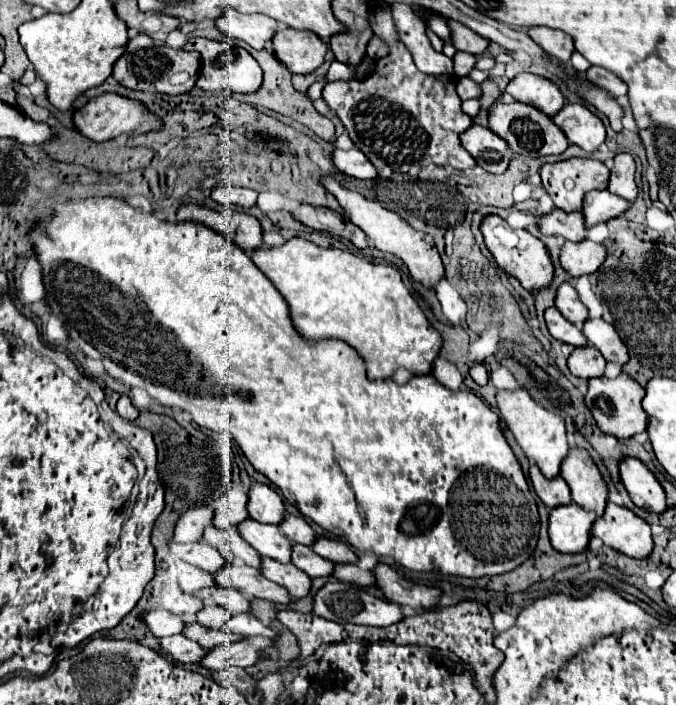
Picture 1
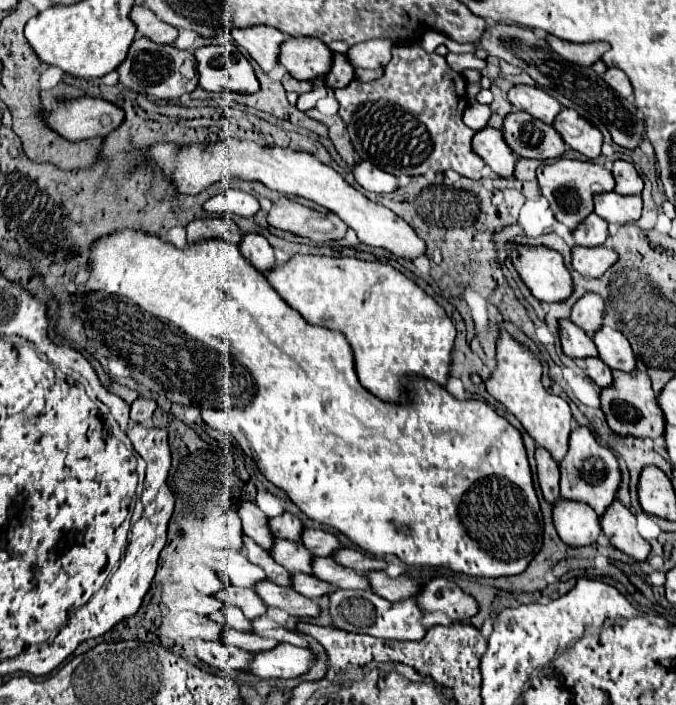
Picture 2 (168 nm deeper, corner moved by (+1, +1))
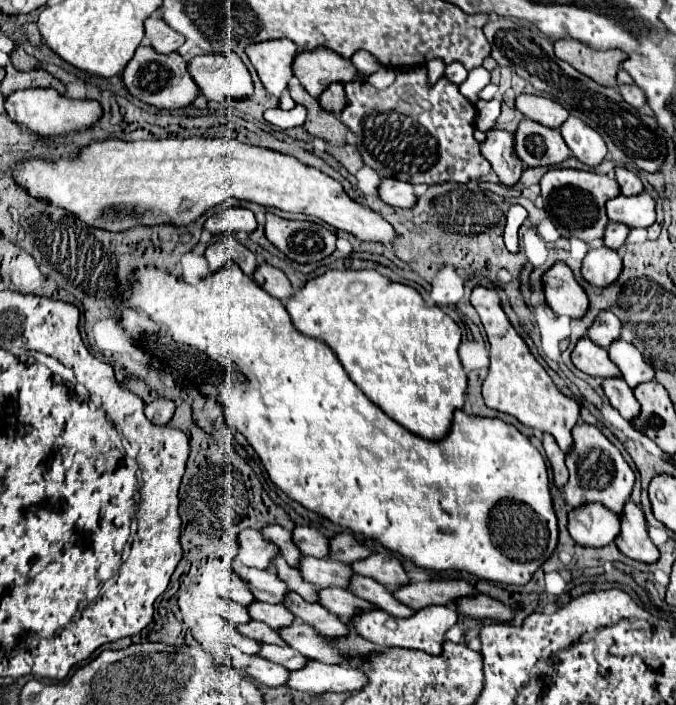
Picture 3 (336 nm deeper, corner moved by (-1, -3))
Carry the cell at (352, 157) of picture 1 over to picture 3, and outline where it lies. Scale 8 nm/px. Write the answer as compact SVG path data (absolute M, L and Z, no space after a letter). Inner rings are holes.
M382 179L380 187L378 187L378 197L392 205L392 207L402 207L408 209L416 203L416 195L412 191L410 183L402 183L398 179Z

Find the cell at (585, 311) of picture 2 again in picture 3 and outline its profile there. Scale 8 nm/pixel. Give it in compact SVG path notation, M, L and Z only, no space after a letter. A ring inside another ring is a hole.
M604 309L604 311L598 313L596 321L588 327L588 337L596 345L600 345L600 347L606 349L614 339L618 339L620 327L622 327L620 319L610 309Z

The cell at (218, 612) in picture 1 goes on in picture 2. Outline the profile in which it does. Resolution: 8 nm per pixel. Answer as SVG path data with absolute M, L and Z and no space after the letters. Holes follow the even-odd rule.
M226 605L224 611L212 613L210 619L220 623L222 627L230 627L230 629L236 629L236 631L252 631L250 619L246 619L244 613L236 605Z

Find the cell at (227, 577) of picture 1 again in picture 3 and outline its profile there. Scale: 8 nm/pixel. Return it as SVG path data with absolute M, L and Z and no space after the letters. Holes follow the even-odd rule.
M288 593L282 605L288 607L296 619L304 621L312 629L316 629L320 635L340 637L348 633L346 625L336 615L326 611L320 603L306 603L298 593Z

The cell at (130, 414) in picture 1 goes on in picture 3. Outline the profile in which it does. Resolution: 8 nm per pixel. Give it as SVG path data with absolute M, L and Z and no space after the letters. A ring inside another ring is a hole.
M156 399L152 401L150 405L146 405L144 409L144 415L148 421L152 421L154 425L166 425L170 419L172 419L172 413L174 413L174 401L168 401L168 399Z

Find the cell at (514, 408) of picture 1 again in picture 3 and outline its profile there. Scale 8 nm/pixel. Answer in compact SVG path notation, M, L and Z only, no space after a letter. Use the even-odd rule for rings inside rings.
M482 285L474 287L470 301L480 315L482 325L488 335L488 341L490 341L490 371L482 385L482 395L484 395L486 405L500 407L500 411L510 413L512 417L516 417L522 425L526 425L530 429L550 433L564 453L570 451L570 447L574 443L572 427L578 421L580 405L574 399L570 399L558 391L558 387L552 383L546 369L536 361L536 357L528 349L528 345L522 341L522 337L510 325L508 317L504 315L504 311L500 307L500 299L492 289L486 289Z

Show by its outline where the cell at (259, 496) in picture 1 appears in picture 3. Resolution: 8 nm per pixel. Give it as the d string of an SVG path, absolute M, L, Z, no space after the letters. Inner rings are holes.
M298 525L292 529L292 541L302 551L302 555L328 557L328 537L318 533L308 525Z

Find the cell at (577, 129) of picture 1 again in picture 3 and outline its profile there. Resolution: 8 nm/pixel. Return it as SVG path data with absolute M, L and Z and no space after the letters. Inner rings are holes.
M568 117L566 123L562 123L560 133L566 145L570 147L572 155L578 157L582 163L596 167L606 157L606 143L600 137L600 133L588 127L578 117Z

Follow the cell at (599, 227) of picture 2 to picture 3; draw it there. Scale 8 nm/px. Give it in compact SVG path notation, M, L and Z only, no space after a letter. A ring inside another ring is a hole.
M610 221L610 223L606 225L606 233L604 233L602 243L604 243L606 247L610 247L610 249L618 249L618 247L624 245L626 235L628 235L628 227L626 227L626 225Z

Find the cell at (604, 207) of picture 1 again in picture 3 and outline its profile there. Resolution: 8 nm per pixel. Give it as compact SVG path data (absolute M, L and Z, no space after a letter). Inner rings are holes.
M648 193L634 197L618 195L606 203L606 213L610 221L624 223L628 227L650 227L656 221L654 199Z

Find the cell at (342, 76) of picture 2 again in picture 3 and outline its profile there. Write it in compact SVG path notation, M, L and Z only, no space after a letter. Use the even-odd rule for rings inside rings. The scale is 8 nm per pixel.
M330 83L330 87L320 95L322 107L328 107L328 111L340 113L342 107L346 105L346 95L344 95L344 85L342 83Z

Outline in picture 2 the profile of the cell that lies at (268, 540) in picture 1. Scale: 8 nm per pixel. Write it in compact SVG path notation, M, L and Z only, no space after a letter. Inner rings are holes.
M276 539L270 555L286 567L290 573L308 573L312 575L312 555L310 551L296 541L286 541L286 539Z

